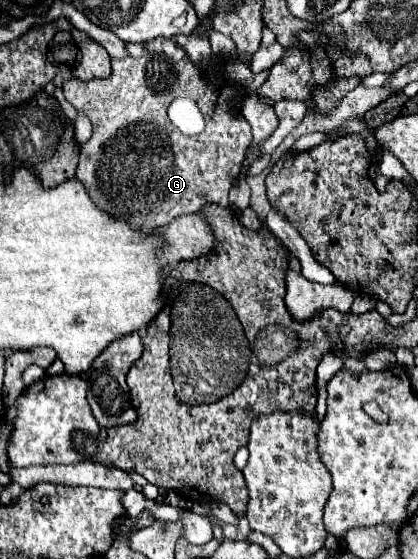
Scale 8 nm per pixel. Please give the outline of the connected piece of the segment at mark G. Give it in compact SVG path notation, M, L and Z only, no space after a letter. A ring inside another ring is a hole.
M156 38L146 42L144 48L146 52L140 58L112 58L110 78L70 78L64 82L62 90L66 100L76 110L84 112L94 128L92 138L82 144L76 178L86 186L92 200L102 210L130 220L130 224L140 230L154 230L170 224L178 216L194 214L206 204L218 204L222 208L228 206L228 190L240 176L246 148L250 144L250 126L240 114L246 92L228 76L226 64L210 70L210 74L202 74L202 70L190 62L188 54L174 40ZM174 98L190 98L198 104L206 124L198 136L182 136L180 130L168 122L166 108Z

